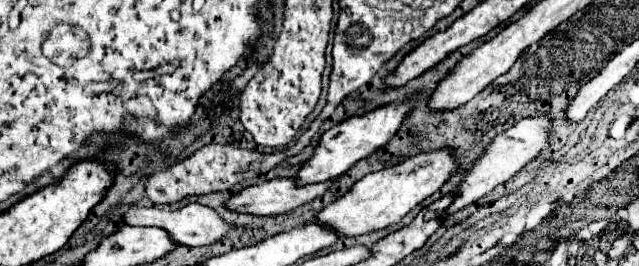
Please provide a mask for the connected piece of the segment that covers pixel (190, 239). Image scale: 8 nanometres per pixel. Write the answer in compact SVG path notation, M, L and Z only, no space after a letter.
M189 203L177 211L163 211L159 207L151 207L151 209L143 209L143 207L131 207L125 213L125 223L127 225L151 225L151 227L161 227L169 233L169 237L173 241L177 241L179 245L189 245L189 247L197 247L197 245L211 245L217 243L225 237L225 233L233 231L235 225L225 221L215 209L205 207L201 203Z

